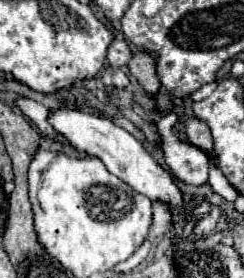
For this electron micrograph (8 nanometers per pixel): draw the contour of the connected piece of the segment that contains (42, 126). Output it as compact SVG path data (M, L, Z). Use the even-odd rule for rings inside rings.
M18 99L16 105L20 107L20 111L38 127L40 133L44 133L46 137L62 143L62 145L70 145L66 143L66 139L62 139L62 135L58 135L58 131L54 131L54 127L48 125L48 117L50 117L50 109L44 107L42 103L36 103L32 99Z

